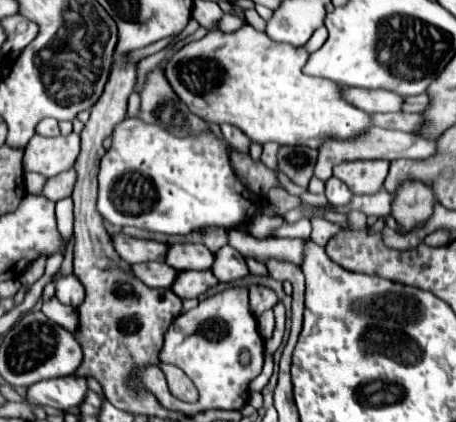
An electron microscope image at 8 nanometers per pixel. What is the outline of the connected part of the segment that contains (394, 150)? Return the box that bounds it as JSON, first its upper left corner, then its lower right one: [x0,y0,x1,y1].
[315,128,437,182]

